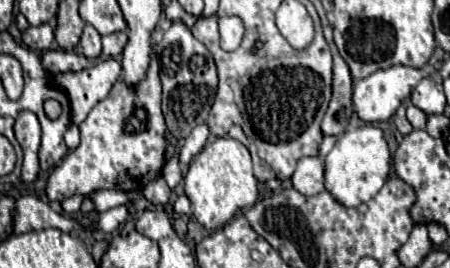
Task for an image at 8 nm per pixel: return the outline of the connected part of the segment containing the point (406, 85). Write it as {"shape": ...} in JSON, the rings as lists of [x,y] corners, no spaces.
{"shape":[[[395,65],[391,69],[379,69],[373,75],[365,77],[363,81],[357,81],[353,85],[353,109],[357,113],[357,117],[365,123],[377,123],[377,121],[387,121],[397,107],[401,105],[401,101],[405,97],[409,97],[411,89],[423,79],[423,73],[419,69],[411,69],[411,67],[403,67],[403,65]]]}

